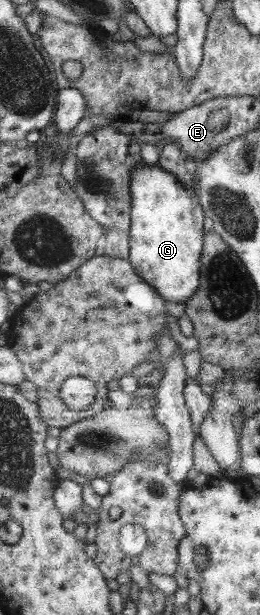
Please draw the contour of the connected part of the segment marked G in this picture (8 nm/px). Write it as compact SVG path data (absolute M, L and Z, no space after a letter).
M139 163L134 168L131 180L133 198L132 223L130 226L129 247L130 264L134 266L139 277L149 282L164 300L184 303L194 295L201 286L203 245L203 210L195 196L193 188L188 188L174 175L157 165Z

